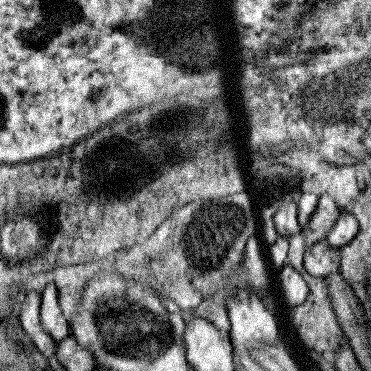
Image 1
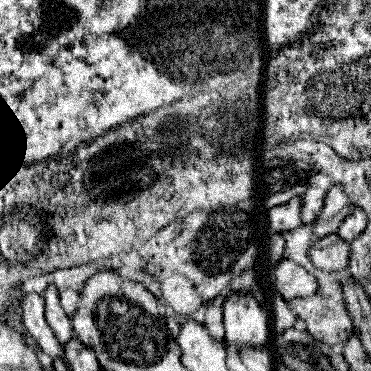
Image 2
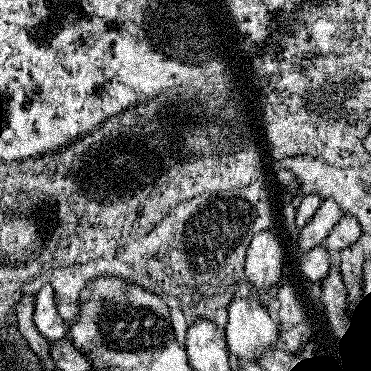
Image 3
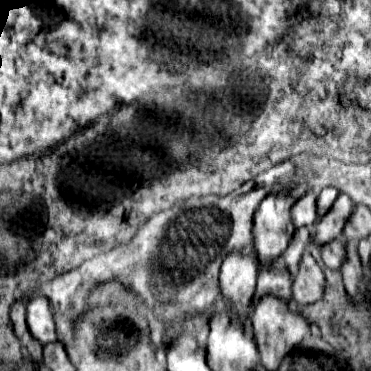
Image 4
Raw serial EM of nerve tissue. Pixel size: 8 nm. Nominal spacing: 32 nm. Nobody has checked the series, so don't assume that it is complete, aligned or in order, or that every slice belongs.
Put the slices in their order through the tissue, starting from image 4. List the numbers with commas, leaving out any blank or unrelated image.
4, 3, 1, 2

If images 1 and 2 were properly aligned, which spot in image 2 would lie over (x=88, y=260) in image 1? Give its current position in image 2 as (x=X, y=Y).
(x=86, y=265)

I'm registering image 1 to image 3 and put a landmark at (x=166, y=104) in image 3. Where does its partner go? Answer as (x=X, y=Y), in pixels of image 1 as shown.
(x=160, y=110)

